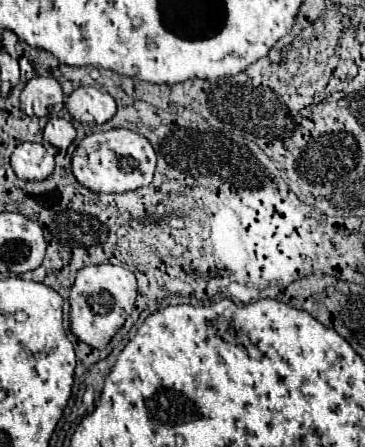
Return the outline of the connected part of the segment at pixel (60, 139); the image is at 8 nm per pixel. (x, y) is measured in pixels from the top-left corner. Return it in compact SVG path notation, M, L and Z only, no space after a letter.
M50 117L44 127L44 141L54 145L56 149L68 149L68 145L74 141L76 129L70 121L60 117Z

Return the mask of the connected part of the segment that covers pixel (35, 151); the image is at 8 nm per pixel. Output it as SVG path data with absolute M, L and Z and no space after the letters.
M20 143L10 157L10 165L20 179L42 181L54 171L54 157L40 143Z

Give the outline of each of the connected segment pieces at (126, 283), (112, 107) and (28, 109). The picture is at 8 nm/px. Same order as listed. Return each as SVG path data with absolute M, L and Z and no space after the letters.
M90 265L78 271L70 291L70 331L82 343L104 349L114 333L124 325L136 301L136 277L130 269L118 265Z
M78 87L66 99L66 107L76 121L84 121L84 117L90 115L98 125L106 123L116 113L116 103L104 87Z
M34 77L24 85L20 103L24 113L34 113L36 117L58 113L64 105L62 87L52 77Z

